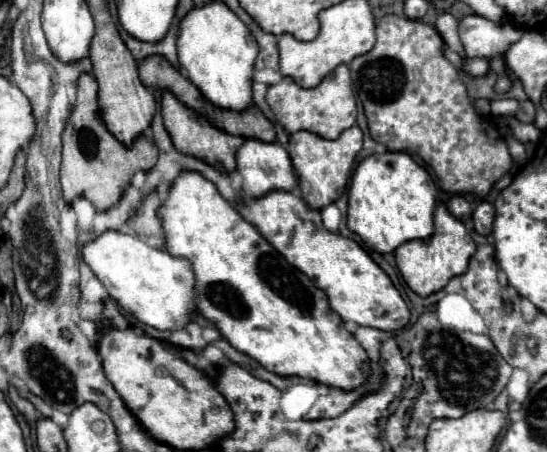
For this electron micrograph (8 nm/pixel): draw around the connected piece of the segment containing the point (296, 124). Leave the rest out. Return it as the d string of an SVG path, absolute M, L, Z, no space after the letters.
M339 65L331 75L327 75L321 85L313 89L299 87L293 79L283 77L277 85L267 91L267 103L275 113L275 119L285 127L285 131L313 131L325 139L337 139L341 131L349 129L357 119L357 101L351 87L351 73L347 65Z

